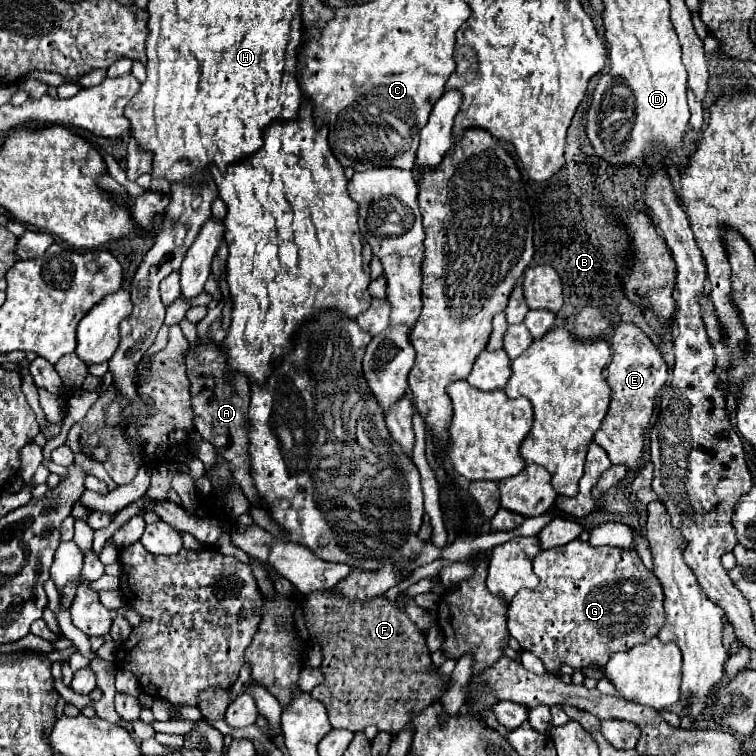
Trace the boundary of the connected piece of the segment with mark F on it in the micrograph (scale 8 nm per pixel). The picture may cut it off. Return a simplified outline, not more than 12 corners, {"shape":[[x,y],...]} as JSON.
{"shape":[[307,594],[333,728],[395,736],[451,688],[383,594]]}

